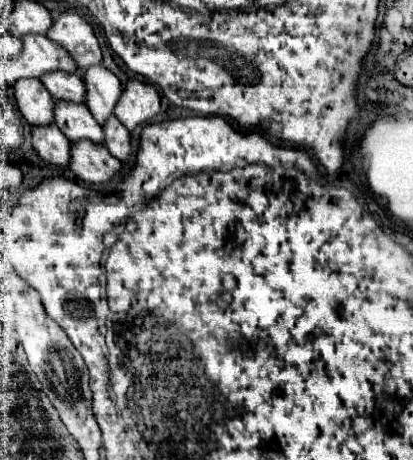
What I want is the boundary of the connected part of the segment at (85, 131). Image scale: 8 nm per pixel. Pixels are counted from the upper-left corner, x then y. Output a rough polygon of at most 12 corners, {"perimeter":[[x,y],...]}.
{"perimeter":[[58,103],[56,127],[70,139],[104,145],[86,105]]}

